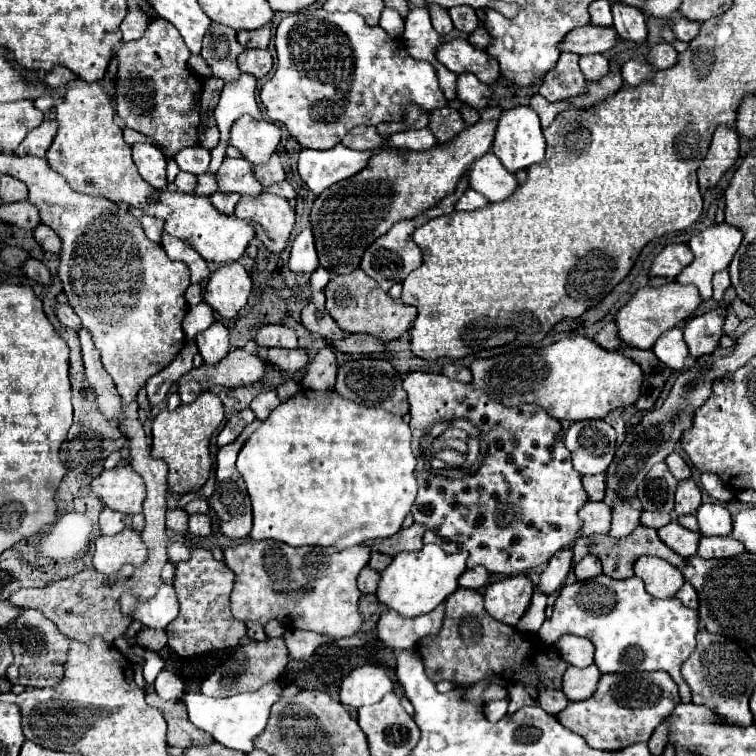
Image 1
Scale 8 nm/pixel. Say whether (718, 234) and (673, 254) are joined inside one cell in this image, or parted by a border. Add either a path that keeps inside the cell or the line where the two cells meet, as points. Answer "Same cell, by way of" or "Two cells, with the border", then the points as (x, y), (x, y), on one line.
Two cells, with the border (675, 280), (684, 270), (684, 267), (687, 267), (694, 260), (694, 254), (690, 251), (687, 244)

